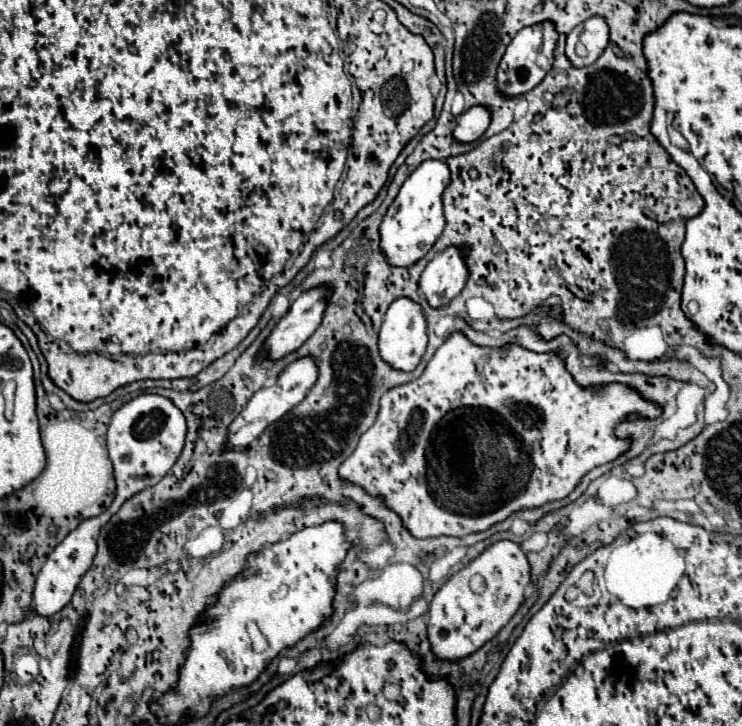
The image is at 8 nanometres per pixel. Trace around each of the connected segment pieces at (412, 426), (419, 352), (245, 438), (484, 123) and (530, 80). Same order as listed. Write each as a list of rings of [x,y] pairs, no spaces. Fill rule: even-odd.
[[[456,331],[452,335],[446,337],[446,341],[438,347],[438,351],[434,353],[434,357],[430,359],[430,363],[426,365],[424,373],[414,379],[412,383],[404,383],[400,387],[392,387],[382,395],[380,401],[380,411],[378,411],[378,419],[374,421],[374,425],[360,437],[356,451],[340,465],[340,477],[356,483],[360,487],[364,487],[370,495],[384,495],[386,497],[386,505],[390,509],[394,509],[402,521],[404,527],[410,529],[410,533],[414,537],[440,537],[440,535],[452,535],[452,537],[462,537],[468,533],[476,533],[476,531],[486,531],[492,525],[508,519],[512,513],[522,511],[522,509],[536,509],[542,507],[550,501],[556,499],[564,499],[580,481],[582,477],[592,471],[598,465],[610,463],[616,457],[620,457],[622,453],[626,453],[630,449],[630,439],[618,439],[614,435],[614,429],[620,421],[624,421],[628,415],[640,415],[644,419],[656,419],[662,415],[660,407],[656,407],[656,403],[644,399],[634,387],[626,385],[626,383],[610,383],[610,385],[592,385],[592,387],[580,387],[574,377],[568,373],[566,369],[566,361],[556,355],[556,353],[534,353],[528,351],[524,347],[520,347],[518,343],[508,343],[502,347],[480,347],[474,345],[462,331]],[[448,491],[452,495],[456,495],[458,499],[448,499]]]
[[[408,297],[394,299],[384,315],[384,323],[380,329],[380,355],[382,355],[382,359],[386,363],[390,363],[394,369],[414,371],[426,351],[426,345],[428,345],[428,335],[426,335],[426,317],[422,313],[422,307]]]
[[[300,357],[300,359],[292,361],[278,375],[276,385],[262,387],[260,391],[256,391],[254,397],[244,407],[244,411],[232,421],[232,425],[228,429],[228,447],[230,449],[248,449],[270,423],[278,421],[282,415],[286,415],[292,407],[296,407],[308,395],[308,391],[316,383],[316,379],[318,379],[318,367],[316,367],[316,361],[312,357]]]
[[[470,107],[468,111],[462,113],[456,129],[454,129],[454,139],[462,143],[472,143],[480,139],[480,135],[488,129],[490,125],[490,111],[488,107]]]
[[[536,23],[532,27],[520,29],[498,65],[498,75],[496,75],[498,89],[504,95],[524,95],[530,89],[534,89],[544,79],[544,75],[552,69],[556,43],[558,43],[558,31],[554,23]]]

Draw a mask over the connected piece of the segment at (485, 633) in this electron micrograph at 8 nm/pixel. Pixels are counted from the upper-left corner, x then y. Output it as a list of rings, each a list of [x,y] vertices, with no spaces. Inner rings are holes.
[[[498,541],[490,545],[478,559],[470,561],[464,569],[452,575],[442,589],[434,595],[428,613],[428,639],[432,653],[442,661],[460,661],[478,651],[486,641],[512,619],[524,601],[524,589],[530,583],[530,565],[520,549],[512,541]],[[480,573],[486,579],[486,591],[476,595],[470,589],[470,577]]]

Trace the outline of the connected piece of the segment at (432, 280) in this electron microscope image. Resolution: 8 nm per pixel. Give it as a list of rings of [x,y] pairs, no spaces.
[[[450,245],[426,265],[420,277],[420,291],[432,307],[442,307],[456,297],[468,281],[468,265],[464,261],[464,245]]]

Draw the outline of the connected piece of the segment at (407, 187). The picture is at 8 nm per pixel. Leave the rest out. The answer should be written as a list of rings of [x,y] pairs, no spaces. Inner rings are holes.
[[[428,159],[424,161],[402,185],[398,197],[388,207],[388,213],[380,225],[380,247],[386,253],[390,265],[410,267],[422,259],[444,229],[442,193],[450,185],[450,169],[446,161]]]

